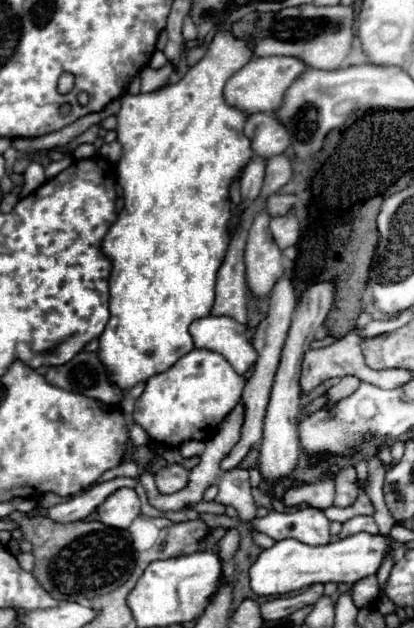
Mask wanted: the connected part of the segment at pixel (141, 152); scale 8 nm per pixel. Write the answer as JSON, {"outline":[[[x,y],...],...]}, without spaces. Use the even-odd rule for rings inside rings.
{"outline":[[[220,31],[214,35],[214,39],[208,45],[206,55],[200,59],[198,65],[190,67],[188,73],[176,83],[176,85],[168,85],[160,91],[154,93],[138,93],[138,95],[130,95],[126,93],[120,99],[120,111],[116,113],[118,119],[118,141],[122,143],[122,159],[118,163],[118,183],[124,191],[124,213],[118,215],[116,223],[110,227],[110,231],[104,235],[100,251],[112,261],[112,271],[110,271],[110,321],[106,323],[102,335],[100,335],[100,347],[98,347],[98,359],[104,363],[106,371],[108,371],[108,379],[112,379],[112,383],[116,383],[116,387],[120,387],[120,391],[130,391],[136,383],[146,381],[148,377],[166,371],[168,367],[172,367],[172,363],[176,363],[182,355],[190,353],[194,349],[192,337],[188,333],[188,325],[200,317],[210,315],[212,303],[214,303],[214,283],[216,283],[216,271],[222,265],[222,257],[226,253],[228,247],[228,221],[230,221],[230,199],[228,199],[228,187],[232,183],[234,177],[238,177],[238,171],[250,161],[252,157],[252,149],[250,149],[250,141],[242,135],[242,127],[246,123],[246,113],[228,107],[224,97],[222,97],[222,89],[224,83],[242,67],[250,61],[252,51],[248,49],[248,45],[244,41],[238,41],[232,37],[230,31]]]}

